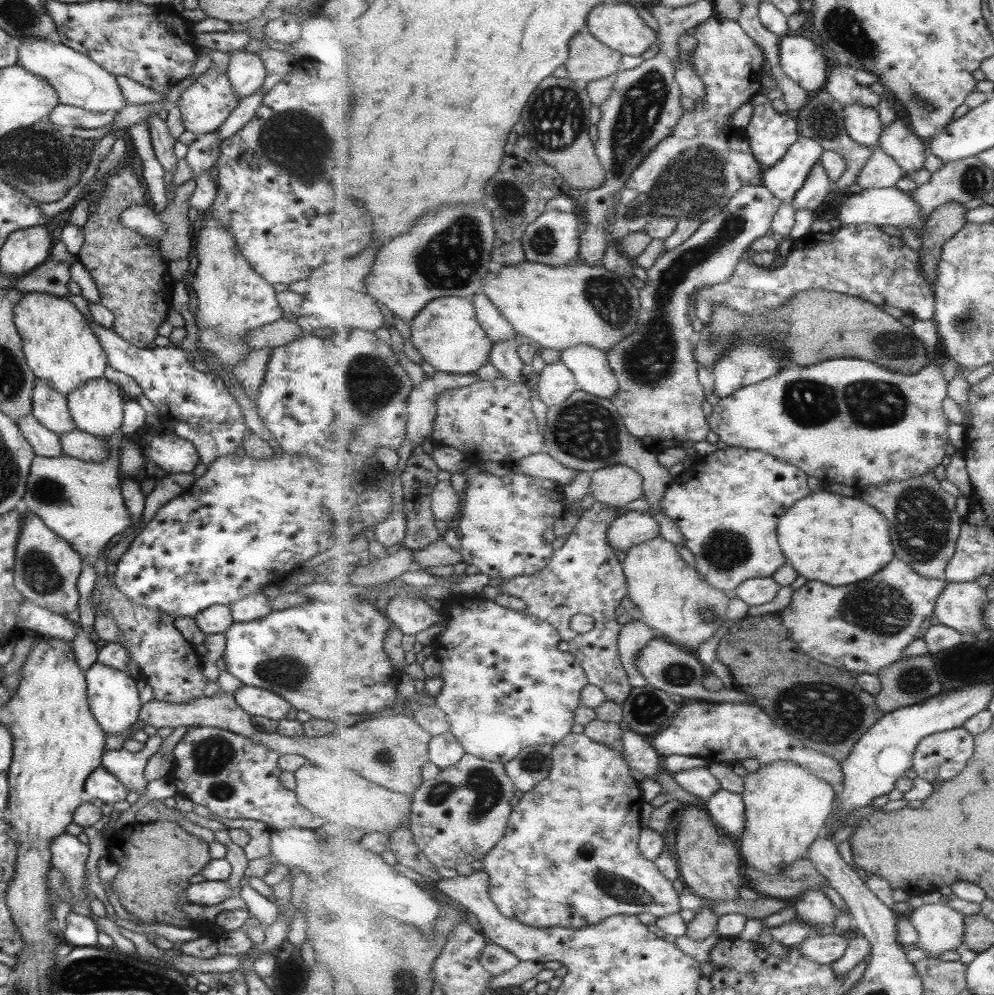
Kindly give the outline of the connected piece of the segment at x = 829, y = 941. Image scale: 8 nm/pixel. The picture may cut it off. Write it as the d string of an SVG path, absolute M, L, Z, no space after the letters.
M811 933L806 941L798 944L798 948L807 958L819 964L832 966L846 953L849 943L843 935Z

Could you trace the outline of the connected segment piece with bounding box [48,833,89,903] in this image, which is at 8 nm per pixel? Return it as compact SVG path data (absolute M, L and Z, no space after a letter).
M59 833L48 842L48 851L51 856L50 864L62 872L68 884L72 894L71 902L83 900L85 896L81 891L81 884L84 882L82 874L89 854L88 846L81 843L76 836Z

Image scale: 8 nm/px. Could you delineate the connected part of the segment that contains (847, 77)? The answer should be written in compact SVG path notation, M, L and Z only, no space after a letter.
M837 63L827 80L824 89L830 92L834 99L837 99L844 108L851 106L853 103L861 103L862 105L878 108L882 98L879 94L875 94L868 86L861 86L851 74L849 74L849 66Z

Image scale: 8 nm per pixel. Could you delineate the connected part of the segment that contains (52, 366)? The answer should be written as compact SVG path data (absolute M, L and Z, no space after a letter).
M21 293L19 300L12 306L13 324L19 338L21 338L22 353L27 366L34 377L43 379L51 388L62 395L71 392L79 384L86 380L99 378L103 374L107 359L99 339L91 330L73 303L63 297L50 295L49 293Z

